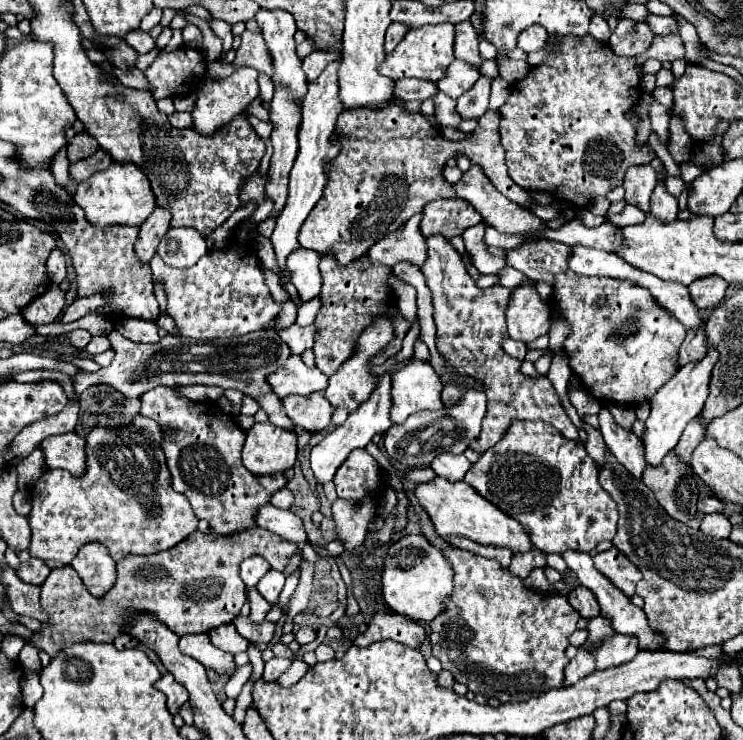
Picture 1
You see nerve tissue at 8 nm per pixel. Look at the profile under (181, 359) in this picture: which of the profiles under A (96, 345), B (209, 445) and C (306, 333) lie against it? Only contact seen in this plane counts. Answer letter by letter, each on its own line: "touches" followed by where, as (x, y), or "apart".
A: touches (109, 340)
B: touches (155, 388)
C: touches (284, 342)

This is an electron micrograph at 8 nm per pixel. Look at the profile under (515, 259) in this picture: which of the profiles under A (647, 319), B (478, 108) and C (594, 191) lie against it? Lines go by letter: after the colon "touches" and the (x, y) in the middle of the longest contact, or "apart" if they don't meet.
A: touches (555, 275)
B: apart
C: apart

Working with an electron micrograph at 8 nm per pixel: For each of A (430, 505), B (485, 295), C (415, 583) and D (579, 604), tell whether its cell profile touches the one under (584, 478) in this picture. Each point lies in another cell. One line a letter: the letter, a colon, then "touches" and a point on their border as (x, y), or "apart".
A: touches (502, 511)
B: touches (534, 421)
C: apart
D: apart

